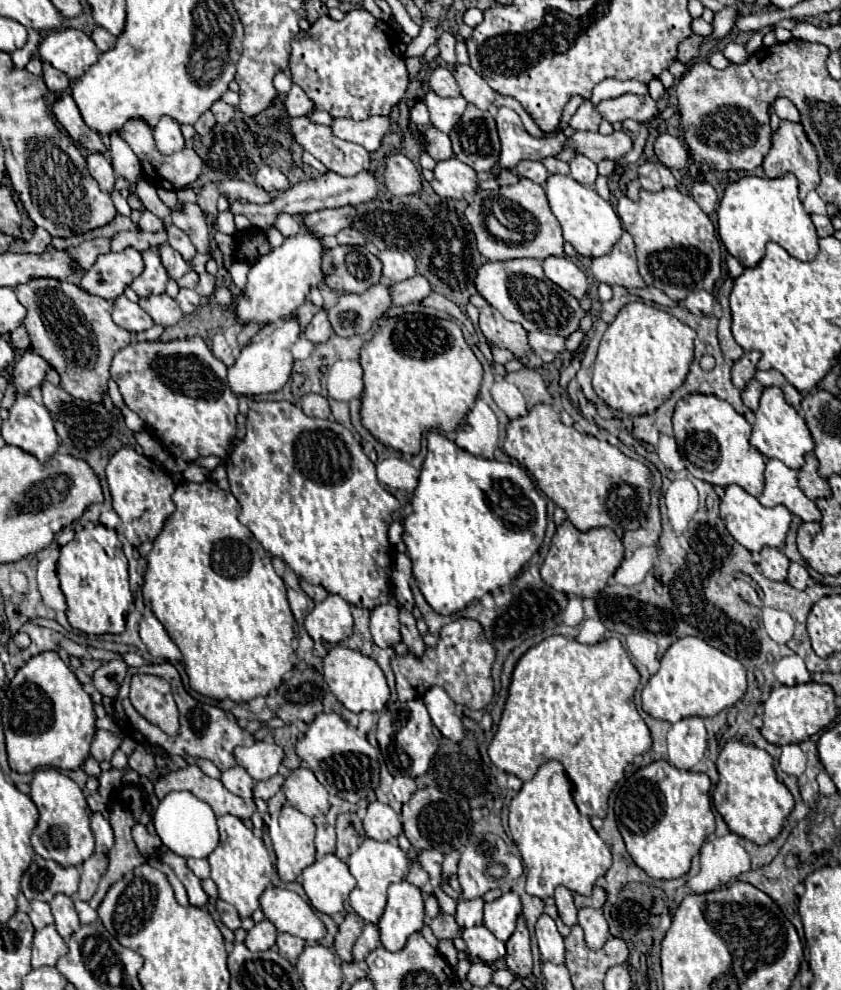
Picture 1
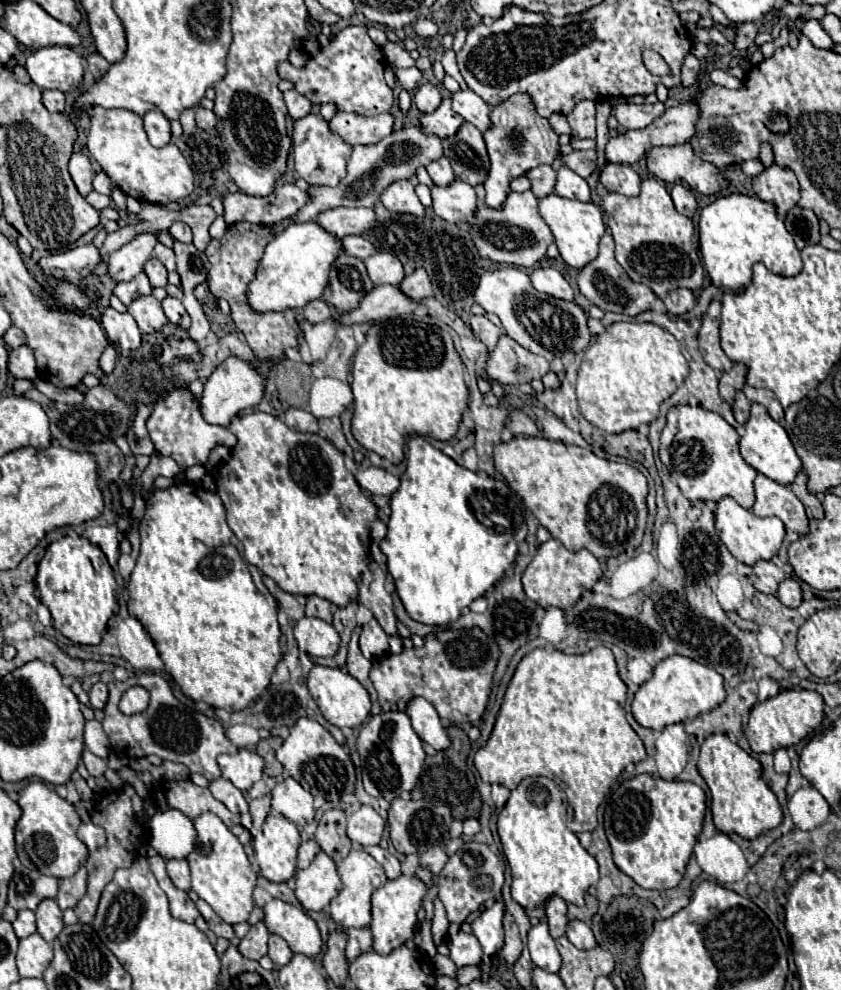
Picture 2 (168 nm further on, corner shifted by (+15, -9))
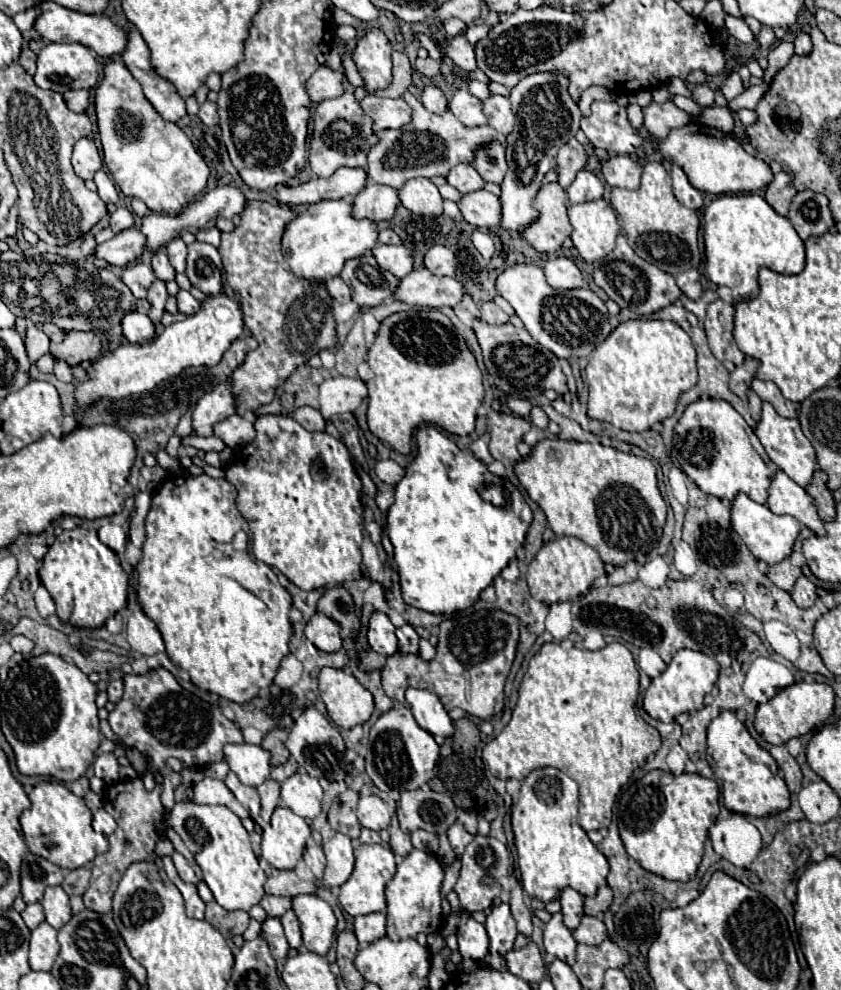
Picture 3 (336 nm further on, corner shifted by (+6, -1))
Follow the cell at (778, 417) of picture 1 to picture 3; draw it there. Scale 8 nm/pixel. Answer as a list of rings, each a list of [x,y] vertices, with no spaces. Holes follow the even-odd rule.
[[[763,403],[763,415],[761,415],[761,421],[755,429],[755,435],[759,437],[759,441],[765,449],[765,453],[769,455],[769,459],[781,471],[785,471],[795,483],[799,483],[805,489],[811,485],[811,477],[813,477],[813,471],[815,471],[815,449],[811,447],[809,439],[803,435],[797,419],[785,419],[781,415],[777,415],[773,405]]]

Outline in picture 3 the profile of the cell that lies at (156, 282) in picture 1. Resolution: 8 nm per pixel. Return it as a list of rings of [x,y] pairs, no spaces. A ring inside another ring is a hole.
[[[139,261],[139,263],[133,263],[133,265],[127,265],[123,275],[121,275],[121,281],[131,289],[131,293],[137,297],[137,299],[145,299],[147,297],[147,289],[151,287],[151,283],[155,281],[155,273],[153,273],[153,267],[145,261]]]

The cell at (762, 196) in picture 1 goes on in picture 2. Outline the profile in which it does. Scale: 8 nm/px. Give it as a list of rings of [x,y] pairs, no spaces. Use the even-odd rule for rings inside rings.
[[[742,193],[718,197],[700,213],[700,253],[712,283],[720,289],[742,291],[750,283],[752,265],[762,261],[772,273],[798,275],[802,271],[800,249],[776,213],[776,205]]]

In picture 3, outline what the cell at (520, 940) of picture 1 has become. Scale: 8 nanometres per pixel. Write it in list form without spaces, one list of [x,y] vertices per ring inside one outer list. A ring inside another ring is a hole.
[[[517,883],[513,889],[511,889],[511,913],[517,921],[517,931],[523,933],[523,935],[531,935],[533,931],[533,925],[531,925],[531,909],[525,905],[525,891],[523,887]]]

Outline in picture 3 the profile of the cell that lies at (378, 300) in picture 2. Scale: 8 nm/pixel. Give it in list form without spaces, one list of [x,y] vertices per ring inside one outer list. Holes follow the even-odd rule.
[[[427,267],[413,269],[405,279],[401,279],[397,291],[393,293],[395,299],[441,309],[441,307],[455,307],[463,299],[463,283],[453,277],[437,277]]]

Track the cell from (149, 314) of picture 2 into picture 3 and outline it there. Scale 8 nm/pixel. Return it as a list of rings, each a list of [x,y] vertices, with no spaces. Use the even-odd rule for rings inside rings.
[[[155,281],[149,289],[149,295],[147,295],[147,301],[151,303],[151,309],[149,309],[149,319],[153,323],[159,323],[159,319],[163,317],[165,313],[165,303],[167,303],[167,289],[165,289],[165,281]]]

